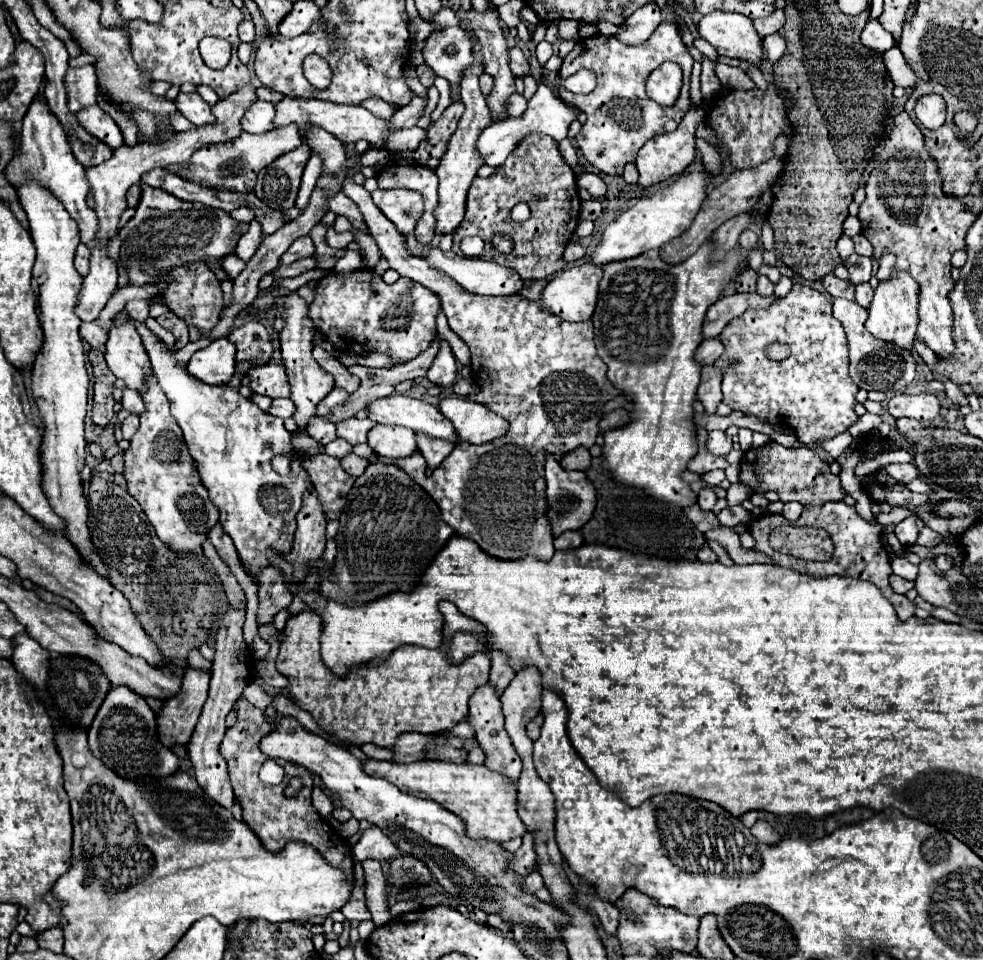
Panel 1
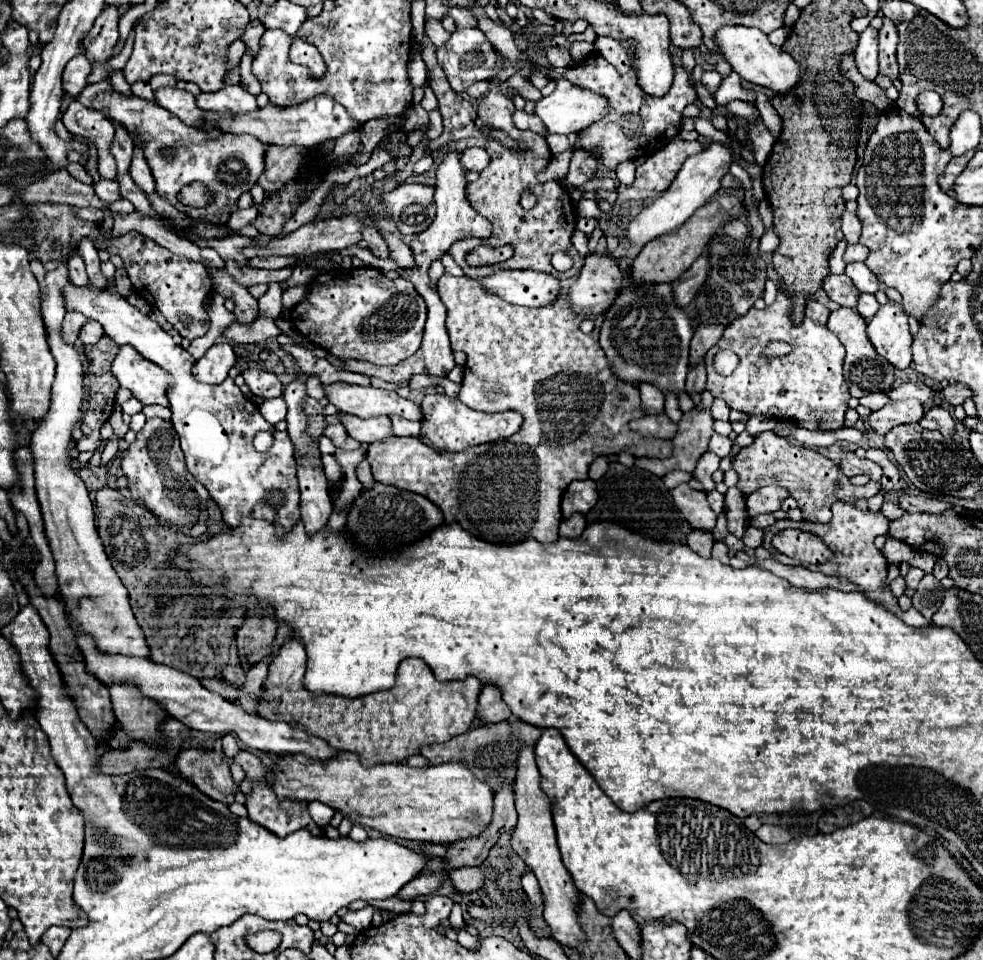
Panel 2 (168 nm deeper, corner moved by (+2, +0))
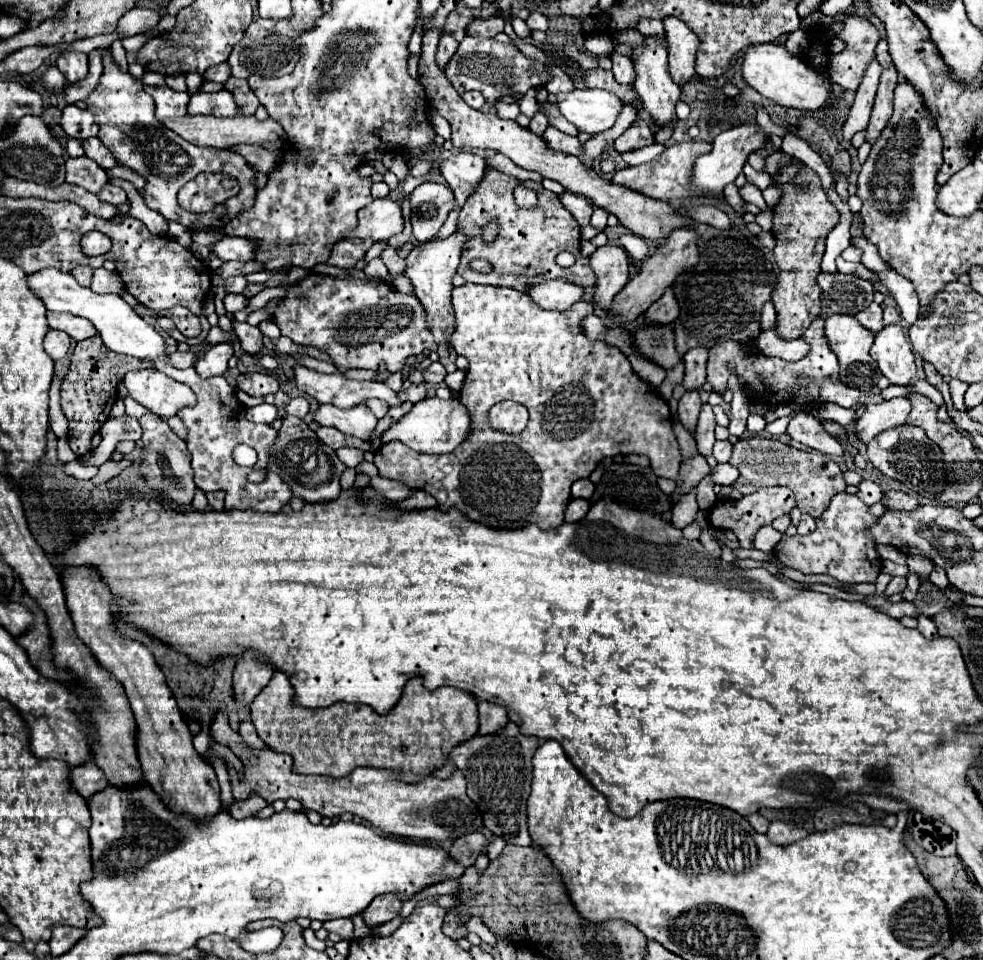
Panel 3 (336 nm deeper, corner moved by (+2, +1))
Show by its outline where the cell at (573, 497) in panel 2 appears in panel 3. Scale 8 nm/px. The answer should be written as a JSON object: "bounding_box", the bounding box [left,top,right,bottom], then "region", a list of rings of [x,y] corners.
{"bounding_box":[572,479,594,499],"region":[[[580,479],[572,485],[572,497],[582,497],[582,499],[590,499],[594,493],[594,485],[590,479]]]}

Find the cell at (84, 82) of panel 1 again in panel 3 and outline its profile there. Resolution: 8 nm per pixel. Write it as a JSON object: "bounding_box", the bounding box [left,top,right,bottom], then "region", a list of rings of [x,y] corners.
{"bounding_box":[56,51,88,83],"region":[[[76,51],[60,53],[56,59],[56,67],[62,71],[68,83],[76,83],[88,75],[88,55]]]}

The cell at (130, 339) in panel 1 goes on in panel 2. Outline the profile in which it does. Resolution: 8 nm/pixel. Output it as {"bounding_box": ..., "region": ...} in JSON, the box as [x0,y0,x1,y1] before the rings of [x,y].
{"bounding_box":[112,344,170,406],"region":[[[130,344],[118,348],[118,354],[112,362],[112,374],[116,376],[120,386],[128,388],[142,404],[168,406],[166,388],[170,384],[170,376],[154,362],[138,356],[138,352],[130,348]]]}

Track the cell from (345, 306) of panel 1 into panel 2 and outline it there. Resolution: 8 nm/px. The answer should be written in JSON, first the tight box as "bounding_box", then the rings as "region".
{"bounding_box":[290,266,426,366],"region":[[[368,266],[330,270],[312,278],[308,300],[292,308],[290,322],[312,344],[338,358],[394,366],[420,348],[426,322],[426,302],[406,278],[388,280],[382,272]]]}

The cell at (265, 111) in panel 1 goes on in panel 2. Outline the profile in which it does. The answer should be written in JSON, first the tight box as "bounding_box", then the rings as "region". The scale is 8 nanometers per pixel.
{"bounding_box":[196,86,258,116],"region":[[[224,86],[222,90],[212,94],[202,92],[196,98],[196,102],[202,110],[228,114],[228,116],[238,116],[258,110],[256,96],[250,96],[250,92],[246,92],[242,86]]]}

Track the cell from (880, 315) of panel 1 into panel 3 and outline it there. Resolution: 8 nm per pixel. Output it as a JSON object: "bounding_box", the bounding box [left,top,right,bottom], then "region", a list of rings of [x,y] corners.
{"bounding_box":[870,325,916,385],"region":[[[888,325],[878,335],[870,349],[882,375],[892,385],[910,385],[916,375],[912,347],[900,325]]]}

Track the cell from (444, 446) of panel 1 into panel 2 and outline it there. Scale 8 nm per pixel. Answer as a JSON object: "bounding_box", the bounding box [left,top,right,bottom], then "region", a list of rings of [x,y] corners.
{"bounding_box":[392,415,420,438],"region":[[[394,415],[392,418],[392,428],[394,428],[394,434],[398,436],[416,436],[420,438],[420,424],[418,422],[408,422],[404,418],[398,418]]]}

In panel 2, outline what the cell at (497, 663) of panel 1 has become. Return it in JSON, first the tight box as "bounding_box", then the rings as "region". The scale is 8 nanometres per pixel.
{"bounding_box":[478,684,510,722],"region":[[[486,684],[478,698],[478,716],[484,722],[504,722],[510,716],[510,708],[502,700],[502,692],[498,692],[498,686]]]}

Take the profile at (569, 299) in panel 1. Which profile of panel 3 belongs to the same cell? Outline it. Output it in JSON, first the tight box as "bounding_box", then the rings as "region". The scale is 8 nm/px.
{"bounding_box":[590,245,628,309],"region":[[[604,245],[590,255],[590,265],[598,279],[596,305],[608,309],[614,295],[628,283],[628,253],[620,245]]]}

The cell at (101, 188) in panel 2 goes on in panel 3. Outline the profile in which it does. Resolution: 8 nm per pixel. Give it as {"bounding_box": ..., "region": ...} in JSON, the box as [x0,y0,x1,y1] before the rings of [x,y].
{"bounding_box":[66,157,106,193],"region":[[[78,157],[66,161],[66,181],[72,185],[80,185],[90,193],[98,193],[106,183],[106,171],[100,169],[92,159]]]}

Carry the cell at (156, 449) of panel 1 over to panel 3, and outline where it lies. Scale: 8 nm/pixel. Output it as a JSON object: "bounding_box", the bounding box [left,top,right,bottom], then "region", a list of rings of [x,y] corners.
{"bounding_box":[140,413,194,505],"region":[[[146,413],[140,419],[142,427],[142,463],[140,473],[144,475],[146,483],[158,491],[162,497],[172,499],[178,505],[190,505],[194,497],[194,481],[192,481],[192,467],[190,467],[190,451],[186,447],[186,441],[180,439],[164,419],[158,419],[154,413]]]}

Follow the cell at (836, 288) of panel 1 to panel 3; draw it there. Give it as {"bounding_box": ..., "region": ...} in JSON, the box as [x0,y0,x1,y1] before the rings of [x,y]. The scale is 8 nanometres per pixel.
{"bounding_box":[818,273,874,315],"region":[[[820,273],[818,285],[832,313],[856,315],[858,311],[862,311],[862,307],[868,307],[874,297],[872,283],[854,275]]]}

